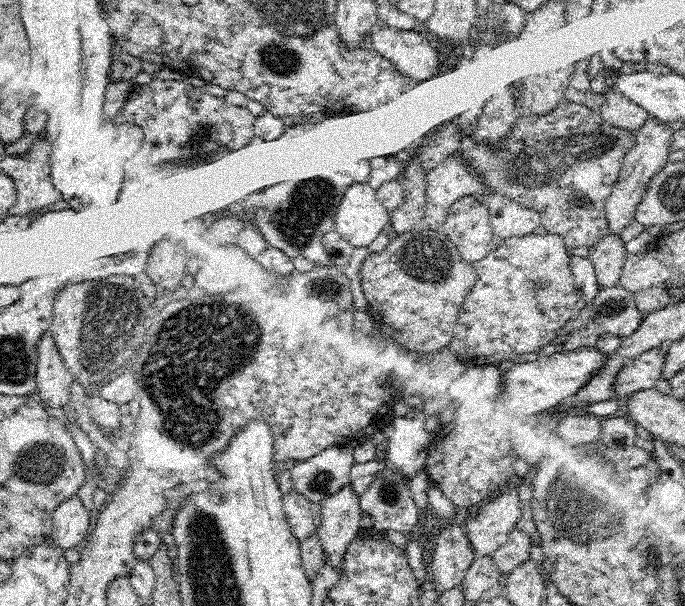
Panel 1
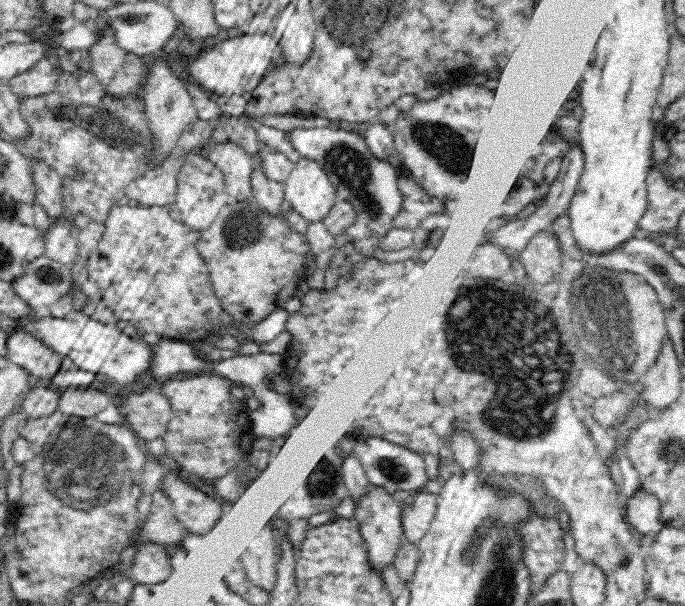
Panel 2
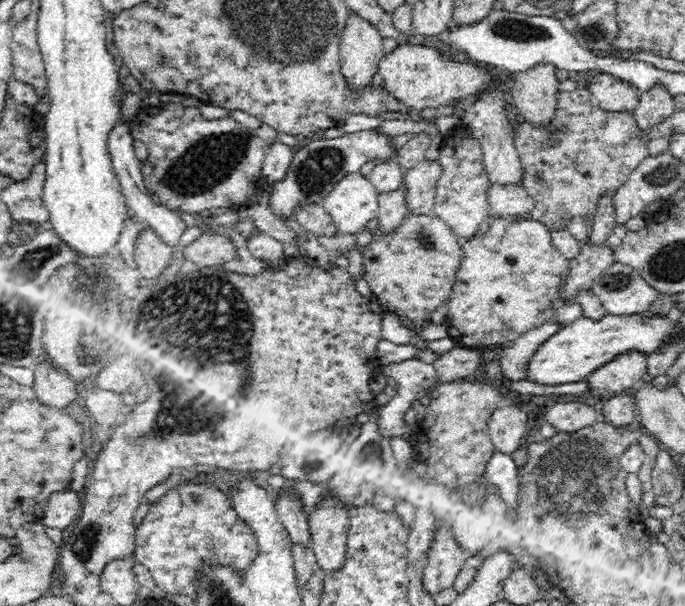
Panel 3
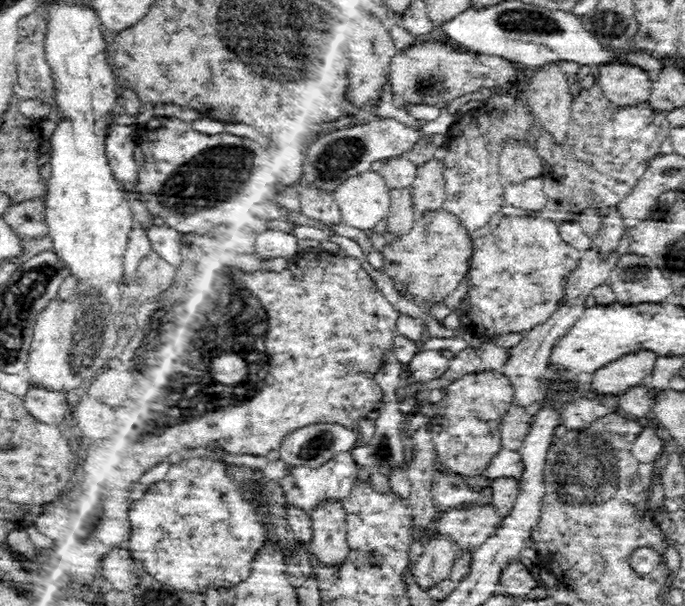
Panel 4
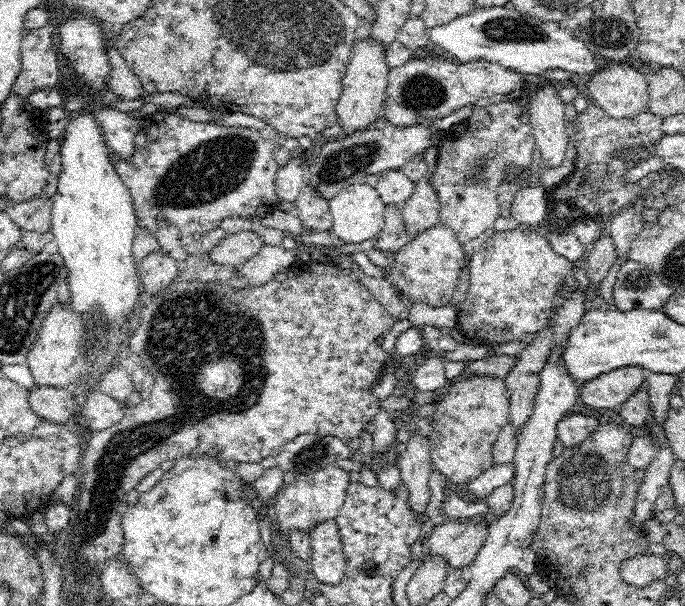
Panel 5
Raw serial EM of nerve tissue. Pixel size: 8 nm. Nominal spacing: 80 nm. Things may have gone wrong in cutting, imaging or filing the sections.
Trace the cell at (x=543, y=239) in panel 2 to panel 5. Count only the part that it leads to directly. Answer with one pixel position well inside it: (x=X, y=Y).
(x=158, y=269)

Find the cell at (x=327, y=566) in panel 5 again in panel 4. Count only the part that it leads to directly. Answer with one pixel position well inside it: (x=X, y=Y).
(x=329, y=518)

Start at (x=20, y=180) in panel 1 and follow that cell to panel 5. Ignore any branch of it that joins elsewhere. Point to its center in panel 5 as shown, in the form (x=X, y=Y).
(x=35, y=215)

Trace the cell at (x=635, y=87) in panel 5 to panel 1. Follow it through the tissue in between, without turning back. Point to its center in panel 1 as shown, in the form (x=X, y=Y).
(x=620, y=111)

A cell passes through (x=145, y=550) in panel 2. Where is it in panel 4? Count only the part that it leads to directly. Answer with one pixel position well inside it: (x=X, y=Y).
(x=516, y=579)

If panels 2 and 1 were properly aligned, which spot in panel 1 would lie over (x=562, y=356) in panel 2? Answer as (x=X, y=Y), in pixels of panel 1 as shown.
(x=153, y=365)

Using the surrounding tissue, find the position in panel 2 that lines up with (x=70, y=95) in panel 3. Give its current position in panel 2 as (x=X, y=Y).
(x=627, y=111)

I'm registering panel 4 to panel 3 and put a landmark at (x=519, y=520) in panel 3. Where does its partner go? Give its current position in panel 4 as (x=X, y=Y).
(x=533, y=509)

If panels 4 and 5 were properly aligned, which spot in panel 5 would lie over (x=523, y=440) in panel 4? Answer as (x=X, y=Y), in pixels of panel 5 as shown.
(x=518, y=450)

